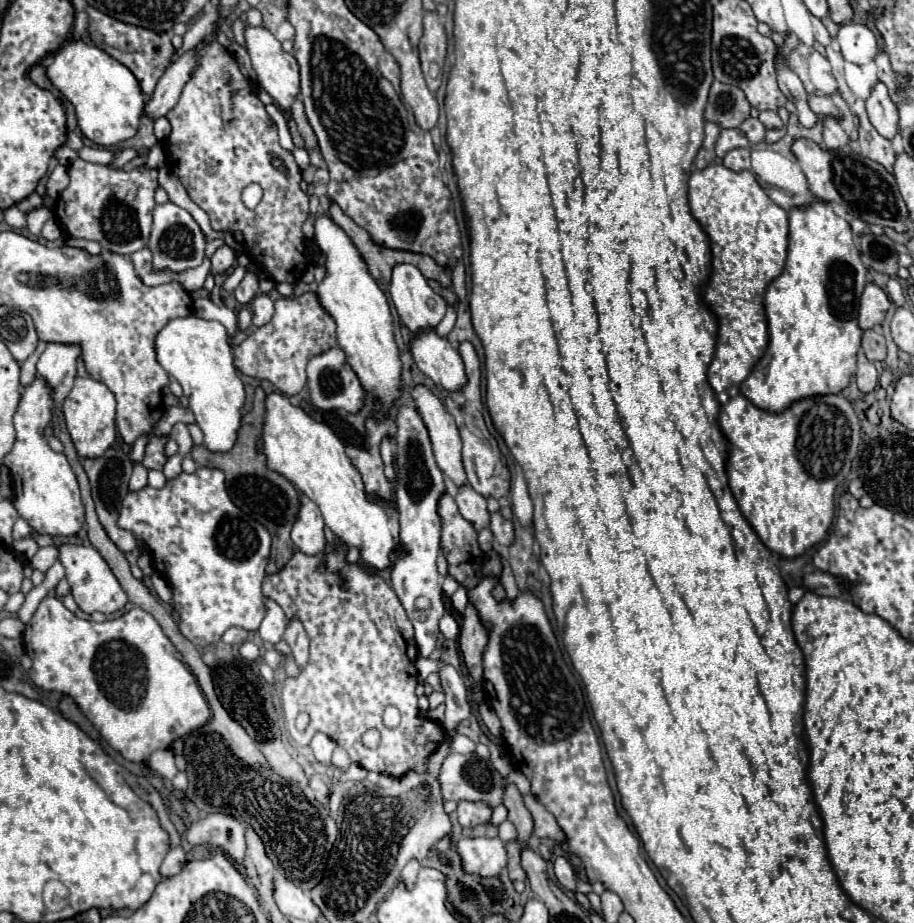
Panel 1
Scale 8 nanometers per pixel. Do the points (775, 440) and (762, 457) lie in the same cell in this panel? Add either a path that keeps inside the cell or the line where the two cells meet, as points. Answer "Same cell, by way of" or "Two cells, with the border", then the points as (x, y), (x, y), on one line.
Same cell, by way of (771, 451)

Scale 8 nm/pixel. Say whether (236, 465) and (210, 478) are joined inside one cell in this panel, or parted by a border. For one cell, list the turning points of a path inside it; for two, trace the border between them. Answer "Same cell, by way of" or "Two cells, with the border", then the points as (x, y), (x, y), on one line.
Two cells, with the border (197, 466), (222, 469), (229, 497), (233, 500), (233, 503), (237, 504), (237, 507), (241, 508), (241, 511), (244, 511), (253, 518)

